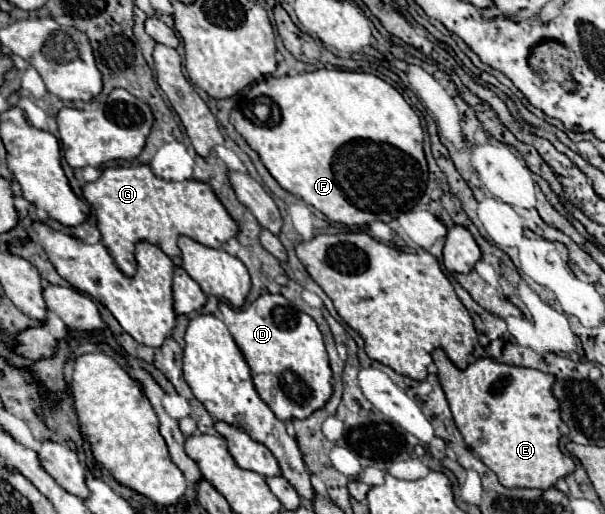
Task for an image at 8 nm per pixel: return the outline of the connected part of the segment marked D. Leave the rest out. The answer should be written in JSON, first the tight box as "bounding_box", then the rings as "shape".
{"bounding_box":[220,293,332,421],"shape":[[[264,293],[254,303],[250,303],[248,309],[236,309],[236,311],[228,303],[220,301],[220,313],[222,313],[222,319],[224,319],[226,327],[230,329],[236,345],[242,349],[246,363],[250,365],[254,387],[256,387],[258,395],[274,411],[274,415],[280,421],[306,419],[314,411],[318,411],[326,405],[326,401],[332,395],[332,383],[330,383],[332,369],[328,363],[328,353],[324,349],[322,333],[318,331],[318,325],[310,315],[296,309],[282,295],[272,295],[272,293]]]}

